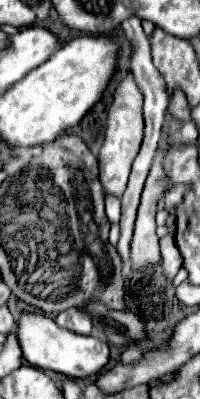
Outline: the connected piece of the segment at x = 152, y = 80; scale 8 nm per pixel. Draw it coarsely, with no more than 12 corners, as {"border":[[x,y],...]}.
{"border":[[139,18],[121,24],[131,70],[145,96],[145,138],[121,196],[117,250],[129,242],[145,178],[159,150],[169,106]]}

